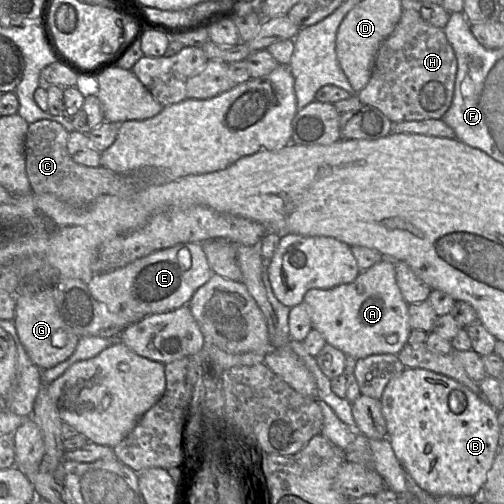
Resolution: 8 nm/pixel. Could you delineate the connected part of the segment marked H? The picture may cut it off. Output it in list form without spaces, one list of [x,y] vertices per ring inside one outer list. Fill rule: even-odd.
[[[403,10],[393,32],[382,42],[367,85],[356,96],[363,105],[380,110],[393,124],[402,121],[442,119],[449,109],[455,87],[457,59],[444,30],[424,21],[415,10]]]

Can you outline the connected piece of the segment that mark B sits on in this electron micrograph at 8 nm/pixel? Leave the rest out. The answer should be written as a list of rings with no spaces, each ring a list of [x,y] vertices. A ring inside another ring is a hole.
[[[405,368],[390,380],[380,399],[392,449],[417,485],[432,496],[480,499],[488,472],[499,450],[498,411],[482,395],[458,381],[422,368]]]

